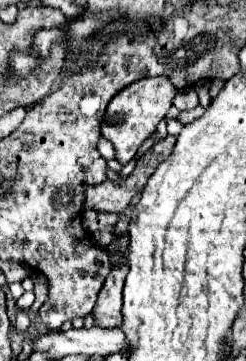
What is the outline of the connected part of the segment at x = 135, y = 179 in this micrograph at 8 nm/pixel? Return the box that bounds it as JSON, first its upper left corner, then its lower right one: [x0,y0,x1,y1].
[83,135,177,215]

